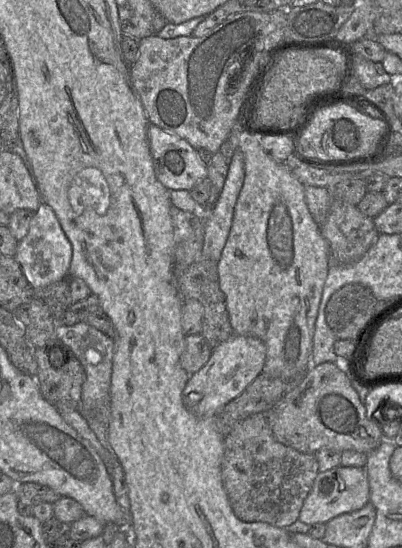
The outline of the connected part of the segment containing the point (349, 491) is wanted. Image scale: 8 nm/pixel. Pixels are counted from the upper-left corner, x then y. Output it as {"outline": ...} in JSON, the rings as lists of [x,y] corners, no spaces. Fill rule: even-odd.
{"outline":[[[337,466],[319,472],[304,500],[298,520],[308,525],[327,523],[341,514],[357,511],[370,502],[370,488],[365,468]]]}

